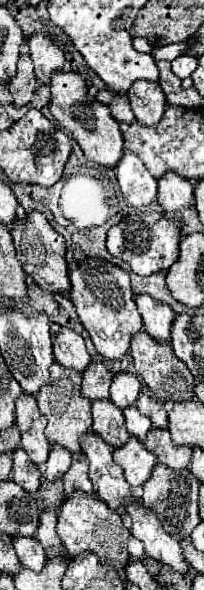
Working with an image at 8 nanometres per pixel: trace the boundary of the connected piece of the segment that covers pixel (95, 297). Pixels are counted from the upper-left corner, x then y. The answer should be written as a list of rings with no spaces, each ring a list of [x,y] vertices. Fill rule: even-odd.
[[[84,260],[76,270],[70,270],[72,292],[70,300],[76,306],[82,326],[88,330],[94,348],[108,360],[118,360],[128,354],[134,332],[142,330],[142,318],[130,290],[130,276],[104,260]]]

